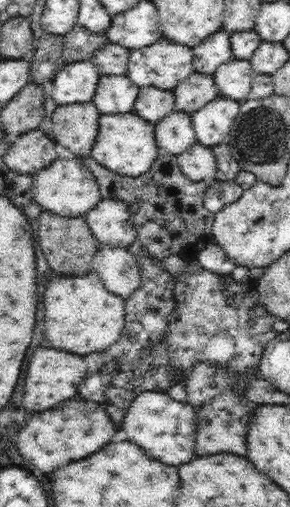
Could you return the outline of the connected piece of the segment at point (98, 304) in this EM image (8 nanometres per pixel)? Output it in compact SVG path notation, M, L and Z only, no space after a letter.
M95 272L87 276L53 278L45 292L45 336L53 348L75 354L101 352L119 340L126 317L125 300L105 290Z

